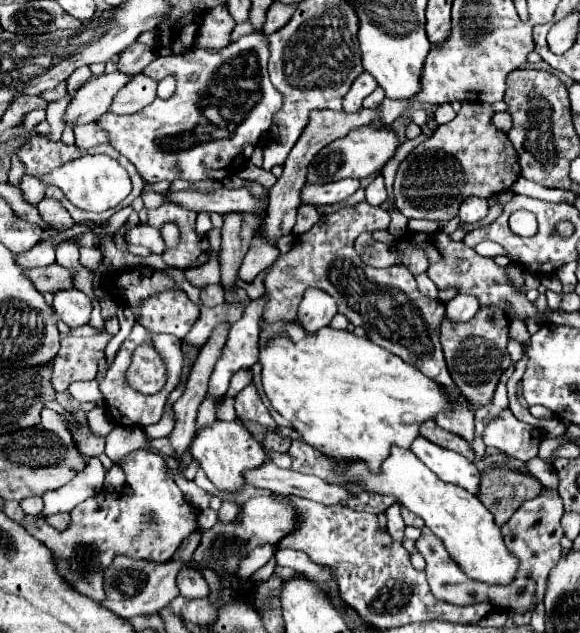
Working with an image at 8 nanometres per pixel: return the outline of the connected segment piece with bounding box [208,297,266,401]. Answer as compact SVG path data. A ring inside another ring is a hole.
M262 297L260 301L252 301L250 307L246 309L244 317L230 327L228 343L226 343L222 357L218 359L214 373L210 377L210 383L208 383L208 395L212 399L220 401L228 391L230 377L238 369L254 365L258 361L258 351L260 351L258 321L262 317L264 303L266 303L266 297Z

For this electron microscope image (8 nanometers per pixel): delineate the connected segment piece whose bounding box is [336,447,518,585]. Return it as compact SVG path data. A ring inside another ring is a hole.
M392 447L392 453L382 463L378 475L368 473L368 467L362 461L336 465L336 469L346 477L362 481L362 485L370 491L394 495L404 507L420 515L426 527L444 541L444 547L448 555L452 555L452 561L458 561L460 569L468 577L486 585L508 585L512 577L516 577L518 561L506 549L500 527L494 523L494 515L482 505L478 497L470 495L466 489L440 481L428 467L424 467L422 461L418 461L412 451Z

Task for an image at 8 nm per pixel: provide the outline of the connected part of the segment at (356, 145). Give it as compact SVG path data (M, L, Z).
M358 127L354 131L350 131L346 137L332 141L330 145L326 145L324 149L320 149L316 153L316 157L312 159L312 163L308 165L308 175L306 175L306 183L308 185L324 185L324 183L332 183L332 181L340 181L340 179L364 179L364 177L374 177L378 173L382 173L382 167L392 159L394 151L396 151L396 133L390 131L388 127L376 131L370 127Z

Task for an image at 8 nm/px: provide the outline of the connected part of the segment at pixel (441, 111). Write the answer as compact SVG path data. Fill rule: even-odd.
M446 103L446 105L440 105L438 109L436 109L436 123L440 125L440 123L448 123L448 121L452 121L456 117L456 113L454 113L454 109Z

